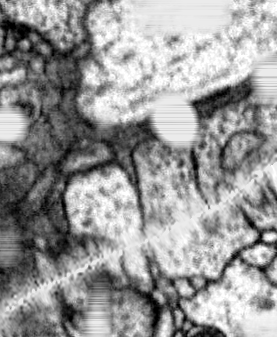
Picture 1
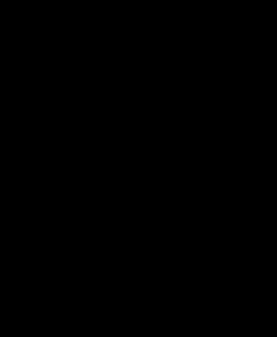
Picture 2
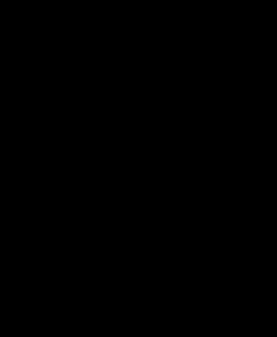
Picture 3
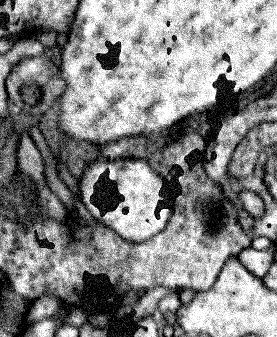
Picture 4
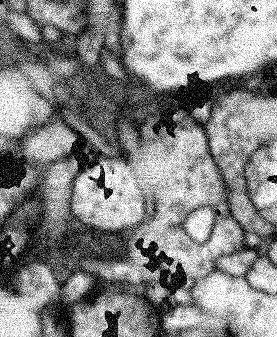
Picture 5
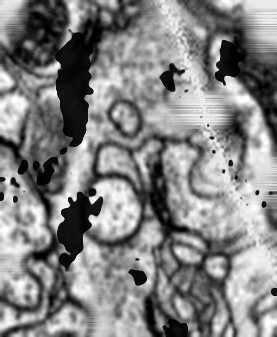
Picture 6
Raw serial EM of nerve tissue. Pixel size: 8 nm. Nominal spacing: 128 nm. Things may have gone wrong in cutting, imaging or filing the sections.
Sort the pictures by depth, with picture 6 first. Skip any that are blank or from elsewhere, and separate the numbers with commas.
6, 5, 1, 4

